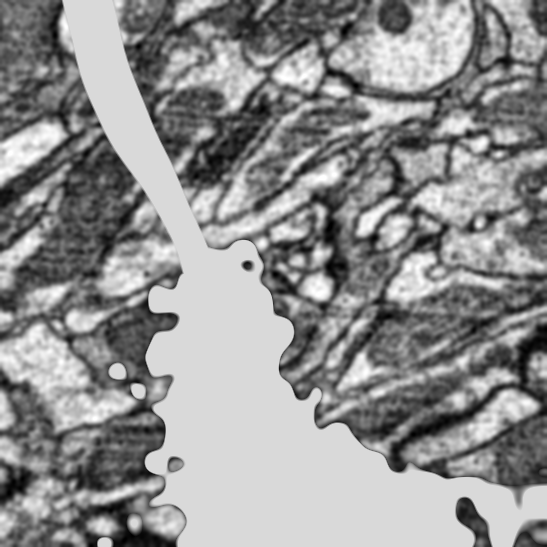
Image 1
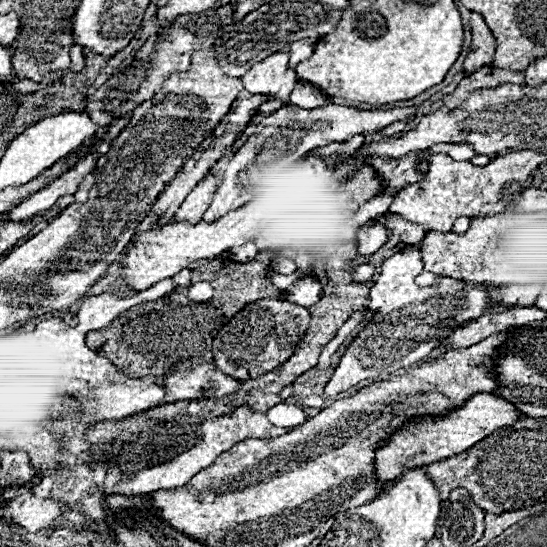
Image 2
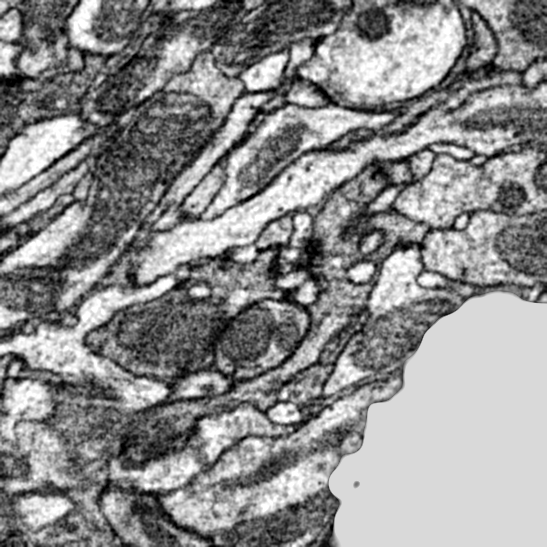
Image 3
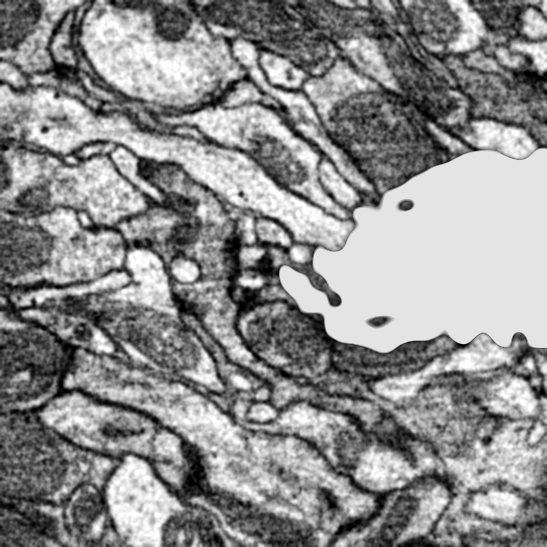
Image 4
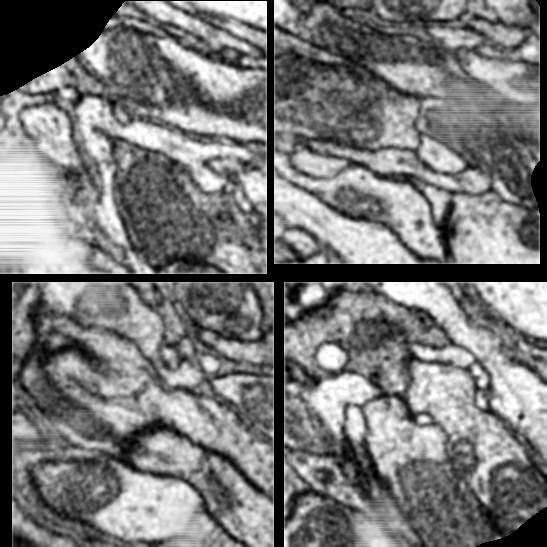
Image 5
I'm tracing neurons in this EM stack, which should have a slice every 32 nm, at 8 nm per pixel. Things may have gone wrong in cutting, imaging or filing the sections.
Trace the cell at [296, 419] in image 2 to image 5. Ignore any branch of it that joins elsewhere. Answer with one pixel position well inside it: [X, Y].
[169, 354]

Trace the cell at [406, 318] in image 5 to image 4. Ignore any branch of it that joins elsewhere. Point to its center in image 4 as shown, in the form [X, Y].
[207, 235]

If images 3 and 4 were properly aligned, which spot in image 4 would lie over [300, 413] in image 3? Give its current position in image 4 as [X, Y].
[246, 413]

